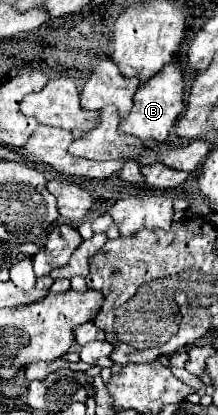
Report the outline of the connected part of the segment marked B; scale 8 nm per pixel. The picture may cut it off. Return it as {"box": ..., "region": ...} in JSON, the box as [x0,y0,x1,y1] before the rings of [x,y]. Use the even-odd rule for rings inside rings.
{"box":[119,54,185,142],"region":[[[175,54],[173,60],[165,64],[161,72],[157,72],[153,78],[149,78],[145,84],[137,88],[135,98],[133,98],[133,110],[129,112],[129,116],[121,120],[121,126],[119,126],[121,132],[133,134],[141,140],[149,140],[149,138],[155,138],[159,142],[167,140],[179,114],[183,112],[183,94],[185,94],[185,72]]]}

